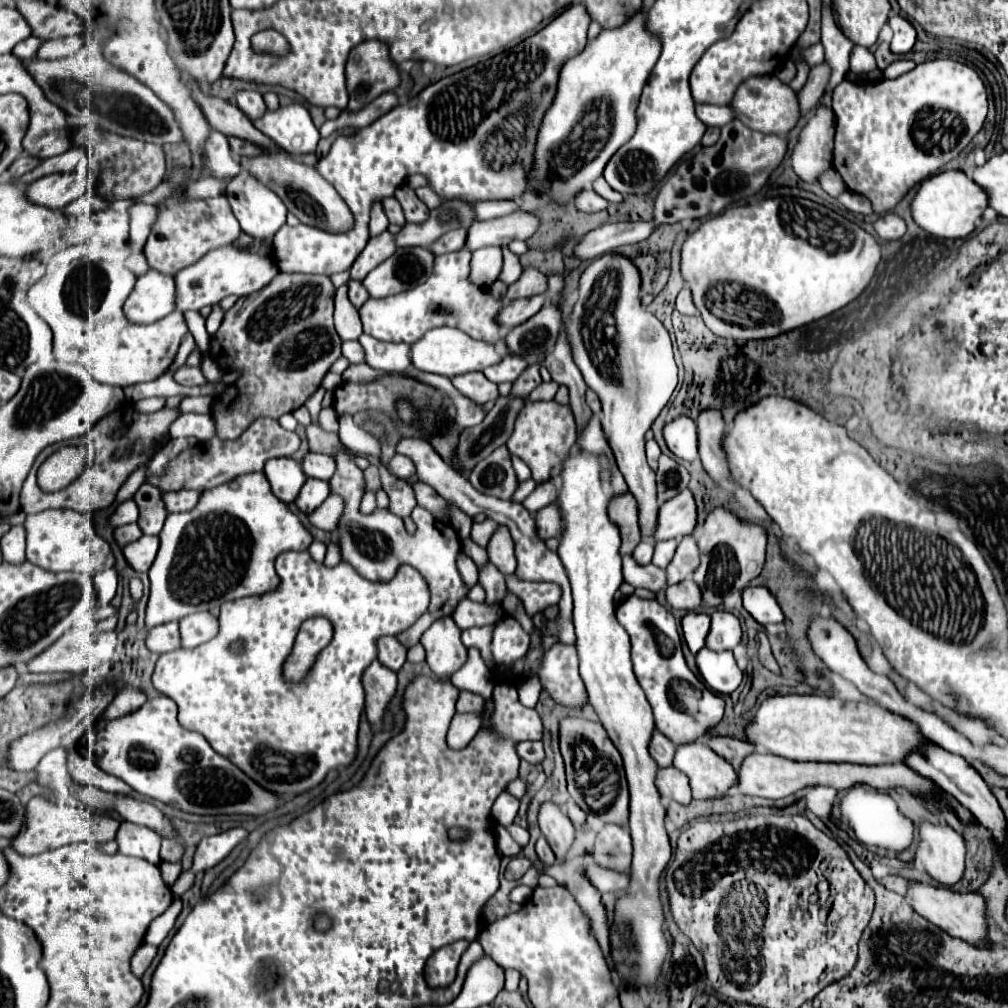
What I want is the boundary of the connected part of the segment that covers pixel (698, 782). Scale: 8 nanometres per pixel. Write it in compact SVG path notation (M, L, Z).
M700 741L678 745L672 765L688 777L694 799L724 797L736 779L730 763Z

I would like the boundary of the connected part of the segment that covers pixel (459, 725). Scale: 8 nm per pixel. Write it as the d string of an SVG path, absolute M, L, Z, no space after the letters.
M454 715L450 731L448 731L448 745L456 751L464 749L480 731L482 715Z

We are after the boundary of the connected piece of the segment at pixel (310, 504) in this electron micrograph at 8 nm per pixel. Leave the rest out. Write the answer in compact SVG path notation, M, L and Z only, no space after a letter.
M308 479L308 483L302 487L302 491L298 493L296 505L302 513L310 515L314 513L330 495L330 485L326 481L318 481L318 479Z

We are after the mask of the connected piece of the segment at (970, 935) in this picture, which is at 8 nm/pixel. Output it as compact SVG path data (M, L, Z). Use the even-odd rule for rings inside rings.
M914 879L906 881L906 895L910 905L918 915L928 919L930 923L944 929L948 935L966 939L974 945L986 945L986 923L984 923L984 899L976 893L956 893L942 885L920 883Z

